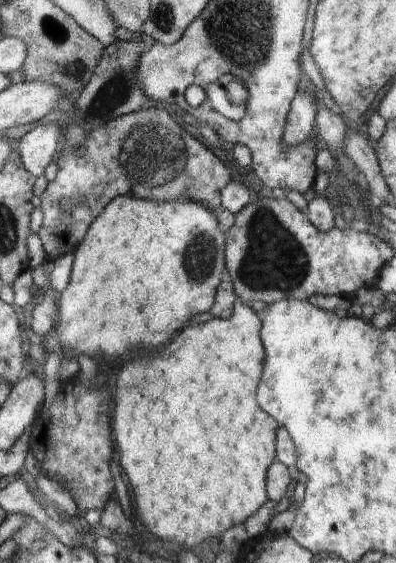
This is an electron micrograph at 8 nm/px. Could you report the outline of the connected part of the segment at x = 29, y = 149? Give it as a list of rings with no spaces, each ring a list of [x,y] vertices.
[[[51,122],[34,125],[22,138],[18,155],[32,175],[40,177],[56,158],[62,137],[62,123]]]

